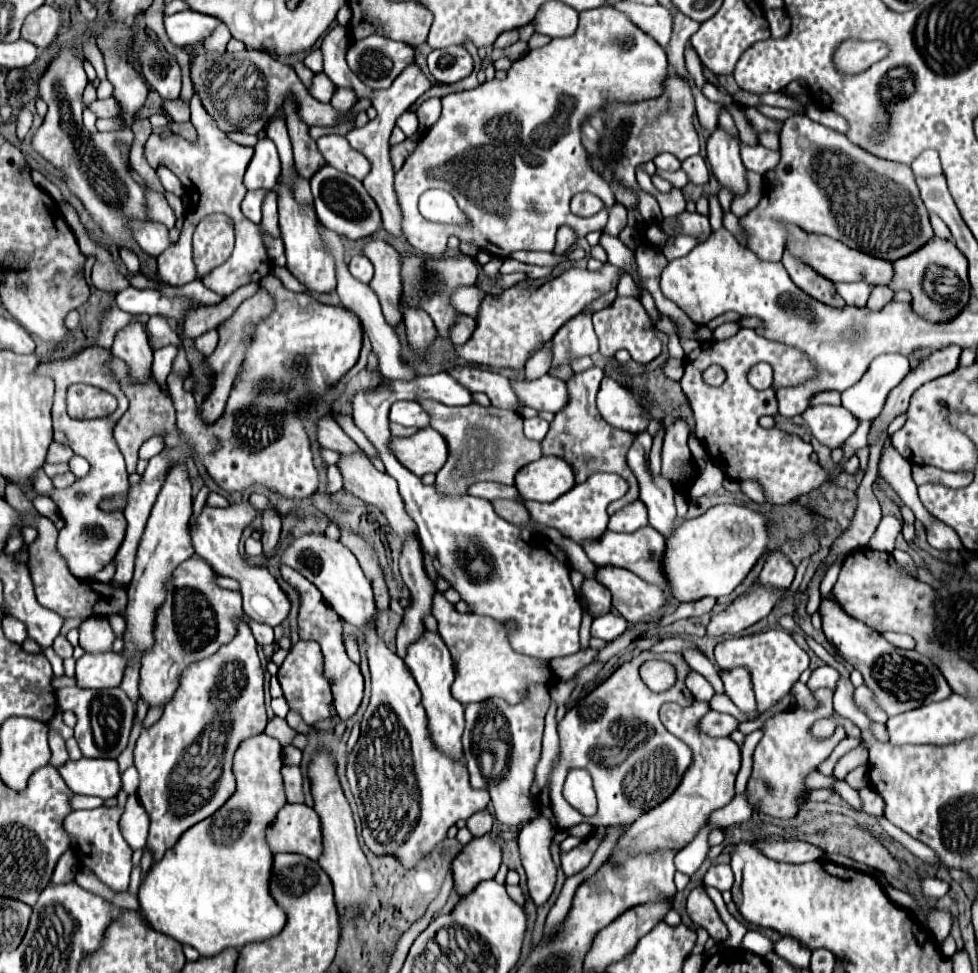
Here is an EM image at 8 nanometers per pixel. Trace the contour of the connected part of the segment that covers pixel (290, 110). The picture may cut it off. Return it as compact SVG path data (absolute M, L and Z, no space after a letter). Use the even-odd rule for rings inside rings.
M286 101L284 117L286 117L286 125L288 125L288 135L290 135L292 147L294 147L296 171L304 179L310 179L314 175L314 171L318 171L318 167L326 165L326 159L318 151L316 141L308 135L308 125L300 121L294 101Z

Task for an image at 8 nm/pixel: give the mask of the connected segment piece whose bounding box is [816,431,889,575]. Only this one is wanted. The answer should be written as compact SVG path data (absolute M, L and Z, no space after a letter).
M883 431L880 440L874 445L869 445L871 447L869 447L868 469L864 473L862 483L856 489L858 507L856 507L854 519L852 519L850 527L844 529L838 535L838 539L830 547L828 557L824 559L826 565L820 565L816 569L816 575L818 575L818 571L822 571L822 569L828 571L832 565L836 565L842 555L846 555L846 553L850 553L850 551L854 551L858 547L866 547L868 541L872 539L872 535L874 535L874 531L876 531L876 527L878 527L878 523L882 519L878 499L872 493L872 483L876 481L876 469L878 469L880 454L888 436L888 432Z

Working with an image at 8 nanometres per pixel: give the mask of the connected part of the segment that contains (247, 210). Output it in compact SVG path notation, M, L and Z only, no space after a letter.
M248 191L242 201L242 213L252 223L260 223L260 219L262 219L262 197L264 195L266 195L266 191Z

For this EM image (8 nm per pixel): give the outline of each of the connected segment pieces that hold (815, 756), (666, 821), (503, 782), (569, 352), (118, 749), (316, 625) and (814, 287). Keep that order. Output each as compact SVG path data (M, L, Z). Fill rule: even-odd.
M816 689L812 691L814 699L818 701L816 709L804 709L800 705L794 705L792 709L774 713L768 717L762 725L762 739L754 749L754 763L752 763L752 775L748 779L746 795L752 809L770 815L774 819L792 819L800 811L800 801L806 799L808 787L804 785L806 777L818 769L818 765L828 759L828 755L834 751L834 747L846 737L844 727L838 727L834 735L826 741L810 739L810 727L816 719L830 717L832 715L832 691L828 689Z
M698 700L686 708L672 707L672 703L662 707L660 719L664 727L676 737L680 737L692 749L692 765L684 773L676 791L666 801L662 801L648 813L640 815L636 823L632 823L628 833L618 841L620 849L634 849L634 851L642 849L656 851L672 847L682 849L686 843L692 841L692 837L706 823L708 815L714 809L720 809L734 799L734 781L740 769L740 747L728 737L710 739L702 735L697 726L698 721L709 710L710 706L707 703Z
M530 687L530 695L526 695L526 699L522 699L522 703L510 705L504 699L490 699L494 703L494 707L506 717L508 723L508 731L510 731L510 763L508 763L508 771L498 779L486 779L482 775L480 769L480 761L478 755L474 753L474 741L472 741L472 731L476 729L478 723L482 723L482 713L476 711L484 711L486 703L468 703L466 711L464 711L464 719L466 719L466 727L464 727L464 735L462 735L462 745L464 745L464 759L466 759L466 767L470 771L470 783L472 787L486 787L490 791L492 803L494 803L494 811L496 811L496 819L500 823L506 825L518 825L522 821L530 821L538 815L536 803L530 797L530 785L534 779L534 767L540 759L540 751L542 751L542 733L544 733L544 715L550 703L550 695L548 695L548 687Z
M578 313L570 323L564 323L558 329L558 335L554 335L554 347L552 347L552 367L556 365L568 365L572 357L580 355L592 355L598 351L598 337L594 335L594 327L590 323L592 313Z
M62 687L56 691L56 697L60 697L58 701L60 709L72 709L78 717L78 723L74 727L76 733L74 737L84 757L116 759L126 749L136 717L136 705L120 687L98 689L98 691L90 691L82 687Z
M280 565L280 575L282 579L292 585L300 597L300 609L298 609L298 635L300 639L306 641L316 641L322 649L324 655L324 667L326 667L326 677L330 679L330 687L332 687L332 695L334 695L334 707L338 711L340 719L348 719L356 713L362 695L364 695L364 679L360 673L360 665L356 665L344 649L344 639L342 639L342 617L332 611L332 607L328 607L328 603L324 601L322 593L316 589L316 585L312 585L308 579L304 579L298 571Z
M784 251L782 257L782 265L786 267L790 279L810 297L832 305L832 307L844 307L844 299L836 293L834 283L828 279L822 279L822 275L818 275L812 267L806 267L806 263L798 263L798 259L794 259L794 255L790 255L790 251Z

